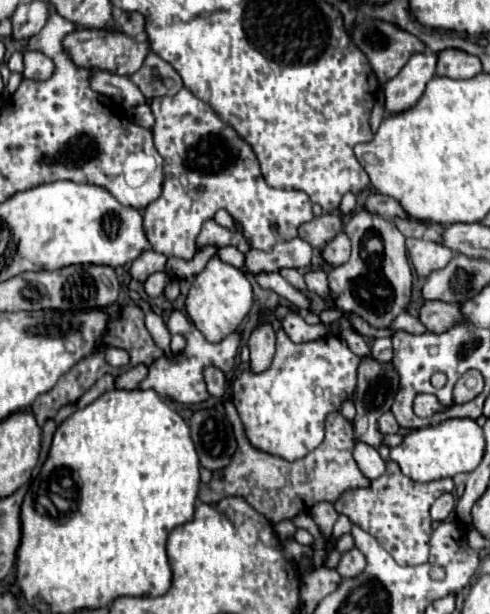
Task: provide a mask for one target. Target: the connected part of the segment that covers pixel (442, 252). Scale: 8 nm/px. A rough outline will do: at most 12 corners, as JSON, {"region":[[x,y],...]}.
{"region":[[408,238],[418,276],[444,268],[454,256],[440,242]]}

